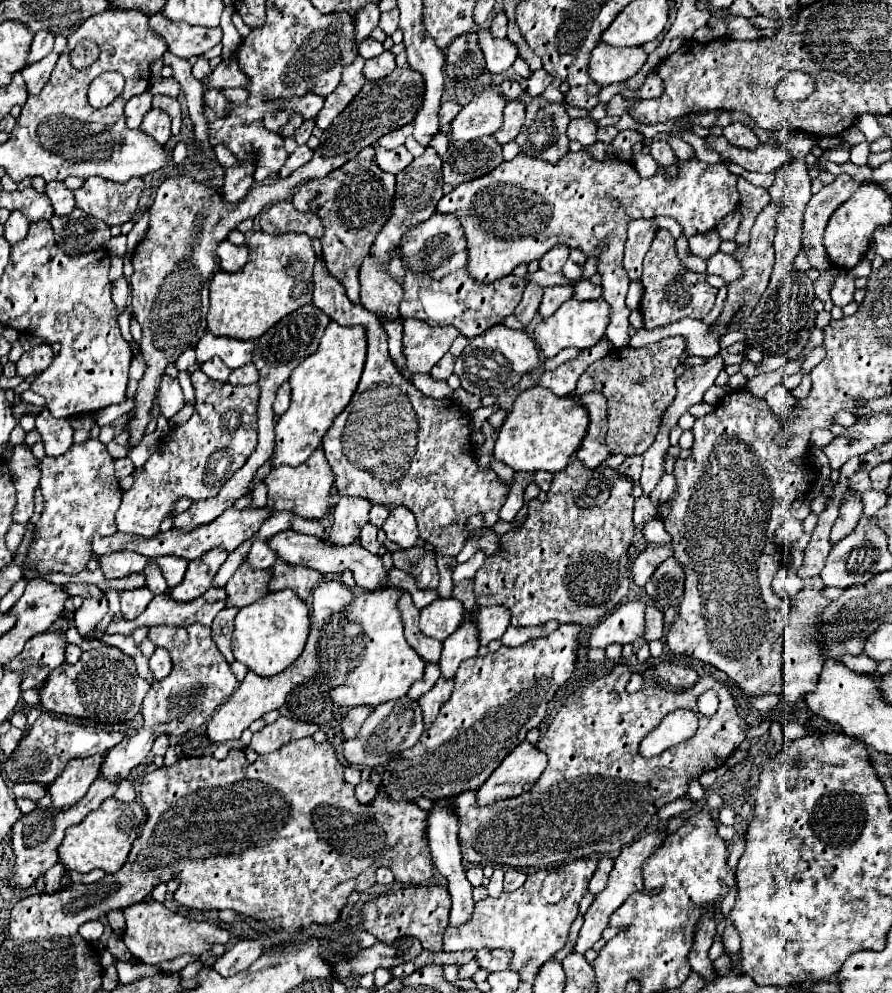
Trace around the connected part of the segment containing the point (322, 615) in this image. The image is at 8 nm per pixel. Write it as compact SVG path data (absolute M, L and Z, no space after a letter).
M322 581L320 587L316 587L316 591L314 591L312 631L310 631L308 643L310 643L310 639L318 639L318 631L326 623L326 617L338 613L352 599L354 599L354 595L352 595L352 591L344 583L338 583L338 581Z

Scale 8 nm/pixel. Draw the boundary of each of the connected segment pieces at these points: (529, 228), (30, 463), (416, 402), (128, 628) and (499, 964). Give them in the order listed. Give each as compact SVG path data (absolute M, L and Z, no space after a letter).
M584 149L578 153L570 151L562 161L558 161L558 165L550 165L548 161L538 161L538 157L520 153L516 159L498 165L492 173L462 183L452 193L444 195L438 203L438 213L456 213L460 217L468 239L468 273L478 281L494 281L506 277L516 265L540 259L558 243L564 243L570 249L580 249L586 253L586 257L594 257L598 273L602 275L602 297L612 309L606 337L614 343L614 347L628 347L630 309L626 307L626 293L630 279L622 267L628 223L640 217L652 219L666 215L674 217L682 225L686 237L712 231L728 213L738 207L736 183L738 175L730 173L724 163L704 163L698 157L678 161L678 173L674 177L666 177L666 169L658 169L654 177L642 179L628 161L616 157L598 161Z
M16 445L10 459L10 473L18 491L18 503L14 507L14 521L28 525L34 513L34 491L40 481L40 469L32 455L30 445Z
M322 259L314 267L314 305L332 321L364 325L368 333L368 355L358 389L322 441L338 493L386 505L390 511L396 507L410 509L418 521L420 537L434 547L436 555L448 557L456 557L464 543L474 537L474 531L466 529L468 517L482 513L484 523L476 549L486 553L486 557L496 555L502 547L500 535L492 527L500 521L498 513L510 489L492 469L482 469L476 463L470 441L470 413L462 413L450 399L432 399L418 393L398 373L388 355L388 341L380 319L362 305L348 301L346 289L328 273Z
M208 589L198 601L178 603L172 601L166 595L156 595L154 601L148 605L148 609L136 617L134 621L118 619L122 617L121 612L116 613L114 621L108 625L108 633L122 633L132 635L132 631L140 625L186 625L186 623L202 623L212 625L214 617L226 607L226 591L224 589Z
M480 949L480 951L476 951L476 961L478 961L480 969L486 969L488 973L496 973L496 971L502 971L508 967L510 951Z

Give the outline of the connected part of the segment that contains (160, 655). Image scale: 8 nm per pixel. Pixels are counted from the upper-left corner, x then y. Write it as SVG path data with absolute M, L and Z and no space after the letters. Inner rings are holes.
M156 647L154 655L150 657L150 673L154 679L164 679L172 669L172 663L170 663L170 655L162 649L162 647Z

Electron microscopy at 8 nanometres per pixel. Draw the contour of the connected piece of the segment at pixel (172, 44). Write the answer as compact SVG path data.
M156 13L150 17L150 27L166 39L168 51L182 59L190 59L192 55L202 55L222 41L220 27L208 29L208 27L176 23L166 19L162 13Z

